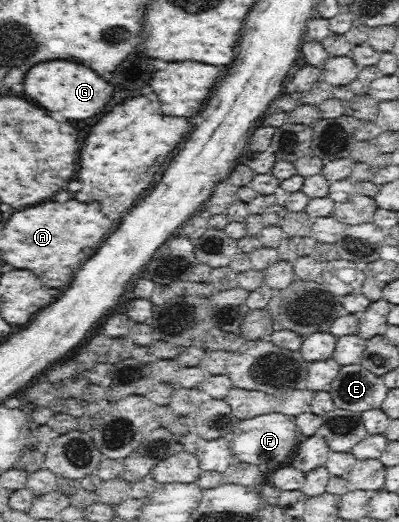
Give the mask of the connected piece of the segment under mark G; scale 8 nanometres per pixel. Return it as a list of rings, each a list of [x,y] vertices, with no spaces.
[[[45,61],[37,67],[31,67],[25,75],[23,87],[25,95],[35,99],[37,105],[43,105],[45,111],[61,113],[61,117],[67,119],[95,117],[113,95],[113,87],[107,81],[103,81],[95,71],[69,61]]]

